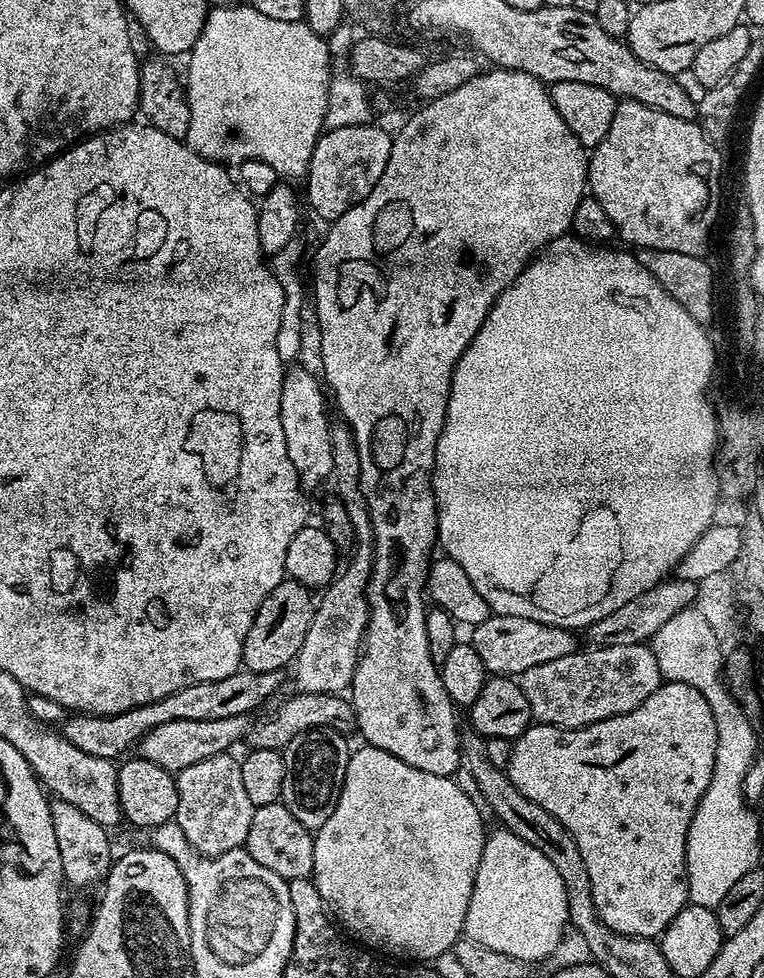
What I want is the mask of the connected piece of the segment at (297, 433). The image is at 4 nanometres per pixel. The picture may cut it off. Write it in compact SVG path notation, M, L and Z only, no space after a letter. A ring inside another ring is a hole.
M292 366L285 371L282 382L282 434L286 434L286 454L298 470L300 487L305 490L320 488L329 483L334 461L330 454L330 404L321 381L304 368Z

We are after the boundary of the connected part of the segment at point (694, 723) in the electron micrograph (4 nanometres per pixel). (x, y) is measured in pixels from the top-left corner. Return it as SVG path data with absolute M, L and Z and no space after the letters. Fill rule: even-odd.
M671 682L661 683L658 690L654 690L654 694L650 694L650 698L646 698L646 702L642 702L642 706L634 706L634 710L630 710L626 714L618 714L614 718L606 718L594 722L590 726L582 726L581 728L555 728L549 724L533 723L523 734L517 736L513 746L512 753L510 754L510 762L506 769L507 776L526 796L534 802L542 806L543 809L548 810L570 832L574 838L574 842L578 844L578 848L582 852L582 859L586 864L586 868L590 874L590 886L593 887L593 900L596 907L597 914L600 916L603 923L606 924L612 931L616 931L620 935L643 937L643 938L656 938L660 933L666 930L666 926L670 926L670 922L677 916L684 905L689 903L688 899L688 871L686 870L686 838L690 830L690 822L694 818L694 810L698 806L698 802L702 798L702 794L706 794L706 786L710 786L710 774L714 774L714 754L718 750L718 730L714 722L714 714L710 710L710 702L706 698L702 698L702 694L698 690L694 690L694 686L686 686L685 684L673 684Z

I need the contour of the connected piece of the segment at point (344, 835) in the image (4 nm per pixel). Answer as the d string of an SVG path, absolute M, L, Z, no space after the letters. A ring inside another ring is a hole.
M360 746L357 752L355 749L349 755L338 806L334 806L334 814L330 814L330 818L326 818L321 828L315 829L314 832L314 866L311 879L325 905L334 913L335 919L349 933L352 931L351 935L365 949L400 962L434 962L450 946L454 946L456 940L464 936L466 910L470 906L470 894L474 894L474 878L482 862L486 839L486 827L484 828L484 820L480 817L481 805L475 800L476 805L472 800L475 799L466 798L466 793L457 786L453 777L426 774L426 770L414 770L414 766L406 766L406 762L394 758L394 754L386 754L386 750Z

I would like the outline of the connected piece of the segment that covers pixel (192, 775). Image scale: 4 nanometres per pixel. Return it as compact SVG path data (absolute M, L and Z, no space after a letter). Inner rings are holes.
M232 754L206 758L206 762L194 762L194 766L186 766L186 770L175 773L178 786L178 810L175 822L182 826L182 834L186 834L186 842L197 848L203 856L226 854L235 848L244 848L246 834L250 834L250 818L254 818L254 805L246 794L246 786L242 782L240 760Z

